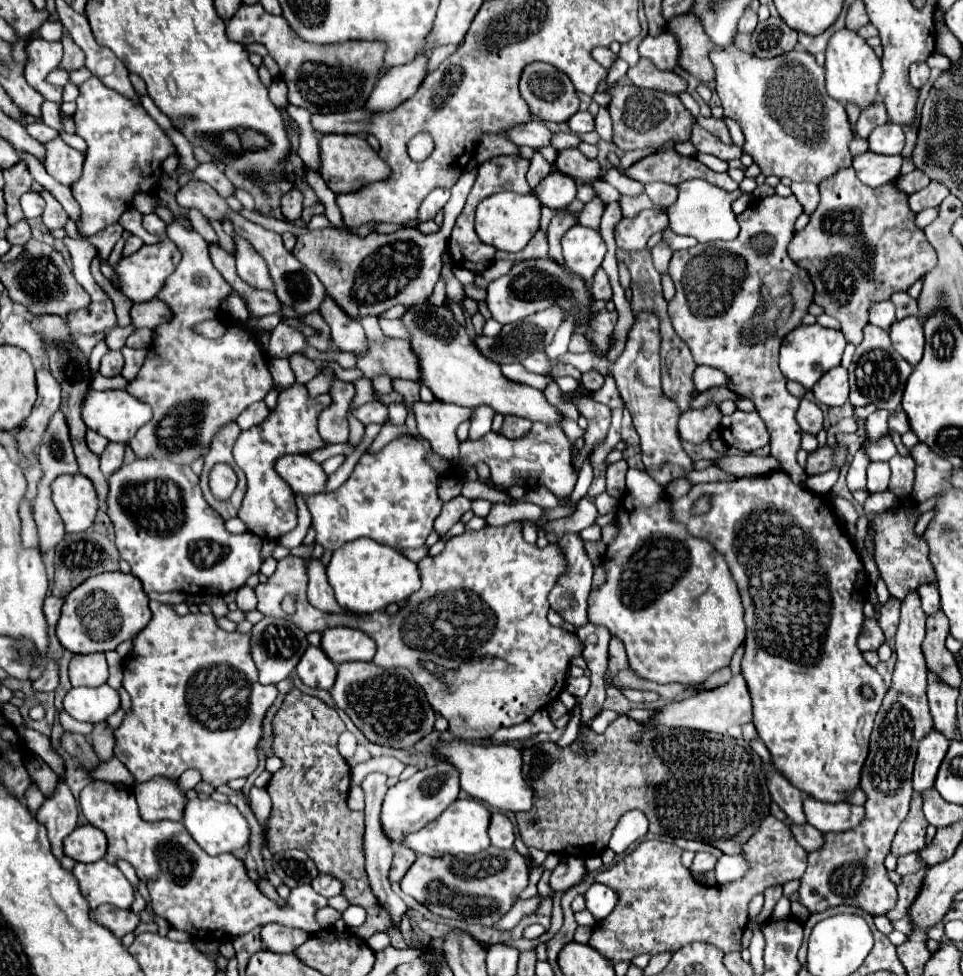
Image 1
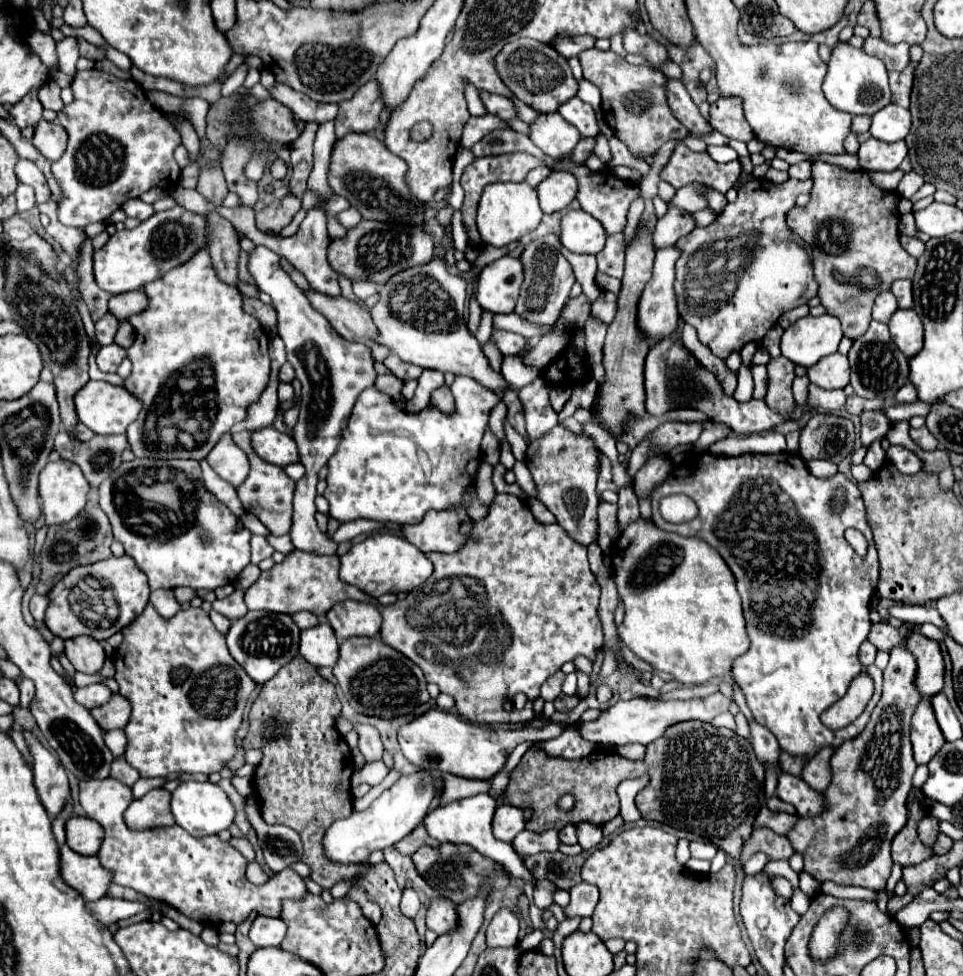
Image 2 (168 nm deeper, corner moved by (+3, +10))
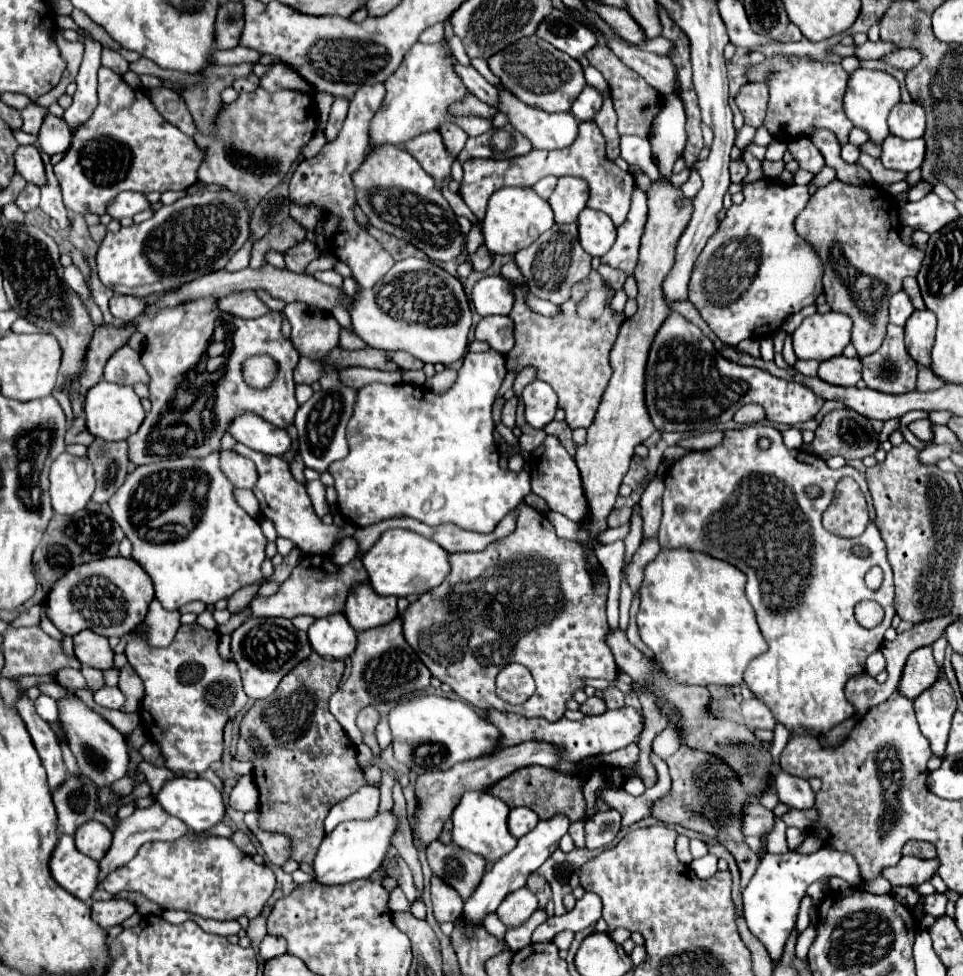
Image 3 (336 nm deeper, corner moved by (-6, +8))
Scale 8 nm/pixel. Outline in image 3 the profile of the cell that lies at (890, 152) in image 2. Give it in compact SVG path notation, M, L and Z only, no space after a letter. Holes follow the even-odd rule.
M888 136L882 144L882 164L892 170L912 172L922 166L926 154L926 142L918 140L898 140L896 136Z

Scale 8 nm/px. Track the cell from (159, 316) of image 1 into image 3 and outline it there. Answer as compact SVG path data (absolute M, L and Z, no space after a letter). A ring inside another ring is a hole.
M116 294L110 300L110 310L118 322L134 320L136 316L140 316L144 312L144 308L146 308L146 302L142 298L136 298L136 296Z

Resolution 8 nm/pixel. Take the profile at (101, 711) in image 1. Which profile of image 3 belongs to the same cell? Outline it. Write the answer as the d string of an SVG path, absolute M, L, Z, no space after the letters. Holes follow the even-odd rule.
M104 686L98 692L94 692L94 702L98 706L104 706L104 708L116 708L116 710L120 710L124 706L126 698L124 698L124 694L118 688Z

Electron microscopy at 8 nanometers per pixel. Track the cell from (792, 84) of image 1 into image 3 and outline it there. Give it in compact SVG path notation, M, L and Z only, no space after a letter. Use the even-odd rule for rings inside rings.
M772 56L762 64L752 66L746 74L748 82L766 82L770 88L770 102L764 126L772 136L788 142L810 136L814 128L832 130L840 144L848 144L848 132L852 122L846 118L842 108L842 94L846 92L848 72L840 64L820 64L798 56Z

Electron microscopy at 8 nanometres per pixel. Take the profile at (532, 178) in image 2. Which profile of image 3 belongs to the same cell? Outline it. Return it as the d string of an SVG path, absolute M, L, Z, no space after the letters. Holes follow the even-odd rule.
M546 176L546 178L542 178L540 182L536 182L532 188L534 188L542 198L548 198L548 196L552 194L554 186L556 186L556 178L554 178L554 176Z

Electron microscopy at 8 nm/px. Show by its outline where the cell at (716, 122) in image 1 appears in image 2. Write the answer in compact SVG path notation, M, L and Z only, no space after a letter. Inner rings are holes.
M719 98L715 104L711 104L709 124L731 140L749 142L753 138L753 132L743 116L741 100L737 98Z

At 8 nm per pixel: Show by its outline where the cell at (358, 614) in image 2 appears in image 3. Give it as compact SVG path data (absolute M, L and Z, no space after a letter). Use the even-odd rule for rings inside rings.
M370 582L358 584L358 588L350 588L344 614L354 630L362 632L394 620L398 616L396 600L396 596L378 596Z

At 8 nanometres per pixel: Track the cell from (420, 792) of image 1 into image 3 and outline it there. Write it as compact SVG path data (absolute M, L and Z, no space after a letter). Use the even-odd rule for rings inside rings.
M392 812L376 814L372 820L350 820L338 824L332 834L328 834L314 858L314 876L312 880L322 886L348 884L360 878L368 878L384 860L384 854L390 848L390 838L396 828L396 818Z

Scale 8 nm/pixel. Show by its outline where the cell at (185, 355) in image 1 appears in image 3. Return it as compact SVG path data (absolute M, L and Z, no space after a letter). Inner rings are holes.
M202 298L198 302L182 304L178 308L160 310L154 320L150 320L146 316L138 316L136 320L138 320L138 332L146 336L146 346L144 346L144 352L142 352L142 364L150 374L150 402L152 402L152 410L146 414L138 432L132 434L126 440L128 442L128 458L136 466L162 462L166 458L174 460L174 458L180 458L180 456L204 458L212 452L218 452L220 450L220 438L222 438L224 430L228 428L232 418L238 416L240 412L254 412L254 414L262 416L264 420L286 430L288 426L294 424L294 414L298 410L298 402L294 398L294 382L296 384L314 384L322 378L324 370L364 366L364 368L376 368L376 370L384 370L384 372L392 372L392 370L402 372L402 368L396 366L388 358L386 350L374 350L370 346L366 346L362 350L344 350L342 346L336 346L336 348L332 348L332 352L324 360L312 360L312 358L300 356L298 350L294 348L292 340L282 334L282 314L280 312L270 312L268 316L260 316L260 318L254 318L254 320L242 320L242 318L220 312L216 308L214 298ZM218 324L224 326L226 336L230 336L230 338L226 338L228 348L224 352L222 368L220 370L208 370L208 344L210 344L210 338L212 338L214 328ZM254 354L270 354L278 362L278 376L268 390L252 390L242 378L242 364L244 364L246 356L254 356Z

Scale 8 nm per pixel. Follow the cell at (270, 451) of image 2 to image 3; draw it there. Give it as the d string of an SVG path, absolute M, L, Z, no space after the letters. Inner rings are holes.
M244 412L236 416L228 430L236 442L246 444L248 448L260 450L264 454L272 456L282 456L290 448L290 436L286 430L262 420L254 412Z

